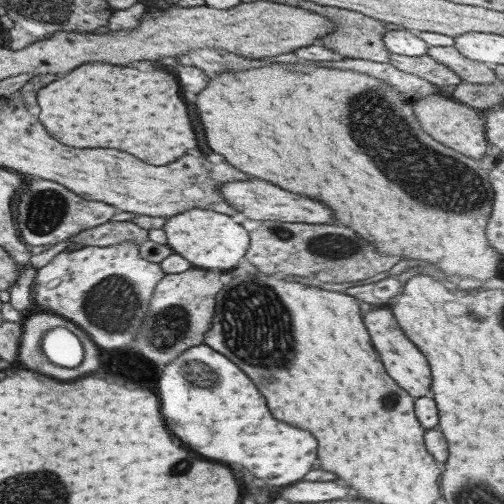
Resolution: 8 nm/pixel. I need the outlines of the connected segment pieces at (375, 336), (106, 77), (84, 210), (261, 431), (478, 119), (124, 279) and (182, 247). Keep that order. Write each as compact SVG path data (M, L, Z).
M381 306L380 310L372 310L364 316L364 324L372 336L372 342L376 346L376 350L382 356L384 368L390 374L390 378L394 378L410 396L418 398L418 396L426 396L430 392L430 384L432 384L432 374L430 374L430 366L426 362L426 358L422 356L422 352L418 352L418 348L404 336L404 332L400 330L398 322L394 320L389 306Z
M90 62L37 94L42 108L40 122L66 146L118 148L154 166L170 164L184 156L186 150L196 148L192 120L180 96L180 86L168 72L152 70L142 74L136 68Z
M34 178L28 180L14 202L15 222L21 240L30 247L56 245L68 241L83 230L106 224L114 216L114 208L104 202L90 202L60 184Z
M207 344L188 348L164 368L158 396L166 428L182 442L206 458L240 464L270 486L288 486L302 480L316 462L314 436L276 420L252 380Z
M431 94L426 98L419 98L413 106L422 130L428 132L434 140L474 160L479 161L486 154L488 147L485 137L486 118L481 116L481 111L459 103L446 94Z
M130 241L112 247L83 247L72 252L60 252L48 264L37 269L32 287L33 300L36 304L48 308L50 312L78 324L98 346L122 348L136 338L142 321L150 312L149 302L152 300L154 286L157 286L164 275L161 266L142 259L138 245Z
M192 208L180 216L169 217L164 226L168 246L185 258L194 267L214 270L237 268L242 256L249 249L250 237L247 230L232 221L231 216L202 208Z

